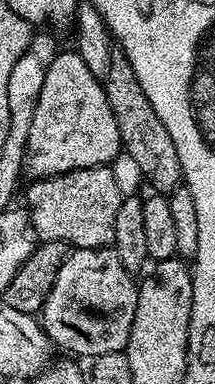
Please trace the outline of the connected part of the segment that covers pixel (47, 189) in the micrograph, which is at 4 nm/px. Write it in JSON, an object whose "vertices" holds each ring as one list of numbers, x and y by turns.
{"vertices":[[106,165,74,169,30,182,25,212,40,242,61,241,76,249,105,249,115,240,117,211,124,196,117,189,113,171]]}

